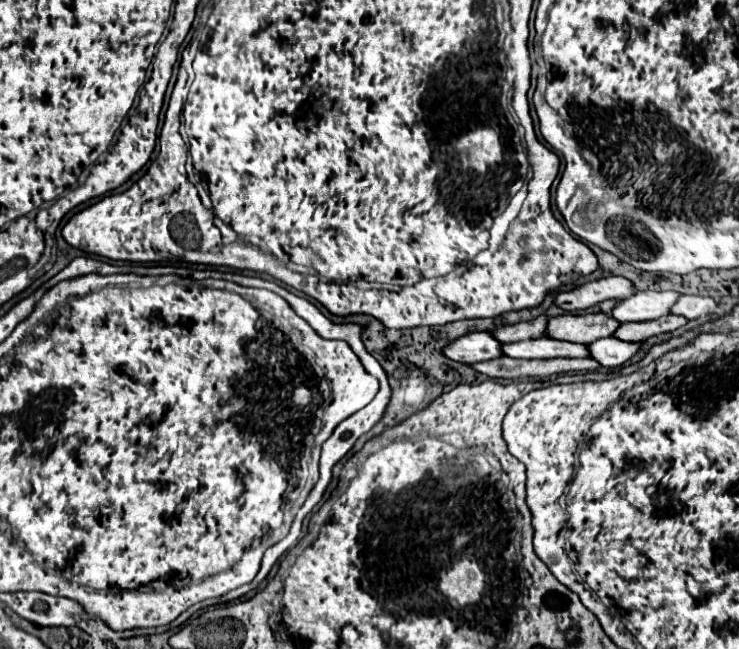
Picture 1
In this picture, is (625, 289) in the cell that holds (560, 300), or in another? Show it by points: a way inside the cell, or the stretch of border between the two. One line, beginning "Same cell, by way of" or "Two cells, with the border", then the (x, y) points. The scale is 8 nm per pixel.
Same cell, by way of (561, 299), (582, 298)

